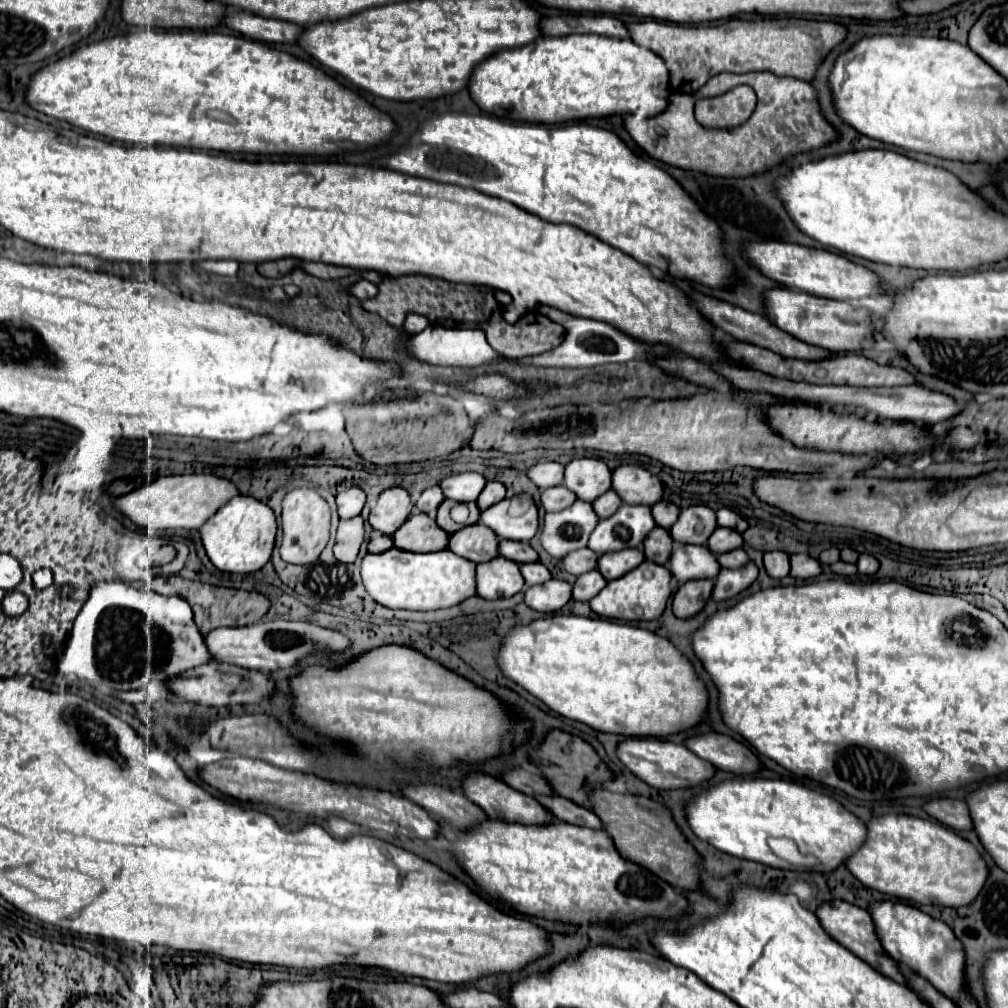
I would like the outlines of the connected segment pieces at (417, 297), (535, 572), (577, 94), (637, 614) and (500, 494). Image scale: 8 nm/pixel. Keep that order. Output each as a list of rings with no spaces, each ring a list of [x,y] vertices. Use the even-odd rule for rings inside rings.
[[[405,275],[405,277],[383,277],[377,285],[379,293],[373,299],[365,299],[361,307],[369,313],[377,313],[385,319],[391,327],[401,327],[407,313],[425,315],[429,323],[445,325],[447,321],[467,321],[475,327],[483,329],[493,345],[505,357],[525,357],[525,355],[539,355],[549,349],[555,349],[565,339],[565,329],[559,323],[551,323],[549,317],[541,315],[539,311],[529,311],[519,317],[517,323],[507,323],[503,319],[503,307],[493,297],[493,289],[489,287],[475,287],[463,283],[449,283],[443,279],[431,279],[425,275]]]
[[[543,563],[521,565],[521,573],[523,573],[523,577],[525,577],[527,587],[531,587],[531,585],[539,585],[539,583],[545,583],[545,581],[551,579],[551,573],[549,573],[549,569],[547,569]]]
[[[569,35],[569,37],[541,37],[521,49],[505,49],[485,59],[475,67],[469,83],[471,97],[475,103],[501,119],[527,121],[527,123],[567,123],[577,119],[597,119],[609,115],[639,113],[641,117],[655,117],[669,105],[669,67],[667,63],[649,49],[639,47],[631,39],[611,39],[603,35]]]
[[[643,561],[639,567],[629,571],[627,575],[609,581],[607,587],[589,601],[591,609],[607,619],[621,621],[651,621],[661,617],[667,607],[667,599],[671,597],[671,571],[653,561]]]
[[[489,481],[477,499],[477,507],[481,511],[485,511],[487,507],[499,503],[503,497],[505,497],[505,485],[497,483],[497,481]]]

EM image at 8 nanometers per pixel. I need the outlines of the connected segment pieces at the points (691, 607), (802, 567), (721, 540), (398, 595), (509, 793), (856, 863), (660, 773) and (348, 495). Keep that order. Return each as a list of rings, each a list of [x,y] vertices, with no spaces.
[[[701,579],[701,581],[687,581],[673,597],[673,613],[679,619],[689,619],[705,609],[707,599],[711,597],[715,581]]]
[[[797,553],[791,555],[791,577],[793,579],[813,579],[821,573],[821,565],[817,559]]]
[[[717,527],[713,531],[713,535],[709,537],[709,549],[715,555],[721,555],[721,553],[727,553],[727,551],[733,551],[733,549],[739,549],[743,545],[745,545],[743,537],[737,531],[725,529],[725,527]]]
[[[389,549],[387,553],[369,553],[361,563],[361,577],[369,595],[391,609],[411,611],[435,611],[459,605],[475,591],[475,563],[455,555],[449,549],[437,553],[409,553],[401,549]]]
[[[473,773],[465,779],[463,783],[463,789],[465,789],[465,795],[477,803],[489,817],[497,819],[497,821],[505,821],[505,823],[521,823],[521,825],[547,825],[547,823],[553,823],[555,817],[539,803],[535,801],[533,797],[525,795],[525,793],[519,793],[517,789],[509,787],[505,781],[499,781],[499,779],[493,779],[491,775],[483,775],[483,773]]]
[[[883,815],[867,823],[867,841],[847,861],[847,869],[867,887],[877,889],[885,895],[913,901],[917,905],[945,905],[945,907],[963,907],[975,901],[989,879],[989,867],[983,855],[973,843],[957,835],[955,831],[939,825],[937,821],[925,821],[909,815]]]
[[[653,737],[627,739],[627,741],[619,743],[617,755],[623,761],[623,765],[627,765],[639,779],[643,779],[647,785],[651,785],[655,789],[695,787],[703,781],[709,781],[717,771],[717,767],[713,767],[709,761],[703,761],[701,757],[697,757],[685,745],[677,745],[677,743],[671,743],[665,739],[653,739]]]
[[[351,487],[337,495],[337,507],[339,507],[341,519],[357,517],[361,513],[363,505],[365,505],[365,493],[359,487]]]

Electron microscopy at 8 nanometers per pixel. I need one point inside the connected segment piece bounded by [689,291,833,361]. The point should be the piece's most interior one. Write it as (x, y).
(753, 328)

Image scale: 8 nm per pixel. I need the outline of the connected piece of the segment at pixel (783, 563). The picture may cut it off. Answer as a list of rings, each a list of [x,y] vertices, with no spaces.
[[[783,551],[765,553],[765,569],[773,579],[783,579],[789,575],[789,555]]]

